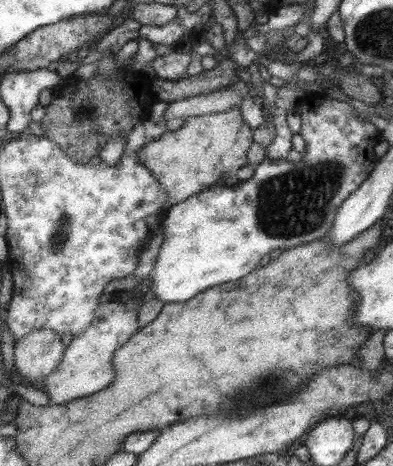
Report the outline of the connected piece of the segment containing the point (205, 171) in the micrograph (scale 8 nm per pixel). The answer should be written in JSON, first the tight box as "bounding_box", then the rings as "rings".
{"bounding_box":[137,107,253,218],"rings":[[[229,107],[223,113],[184,118],[179,129],[164,131],[158,139],[144,143],[139,148],[137,161],[151,171],[166,198],[159,218],[163,218],[172,205],[207,190],[209,183],[215,181],[215,175],[245,166],[252,141],[253,133],[247,123],[243,123],[240,107]]]}

